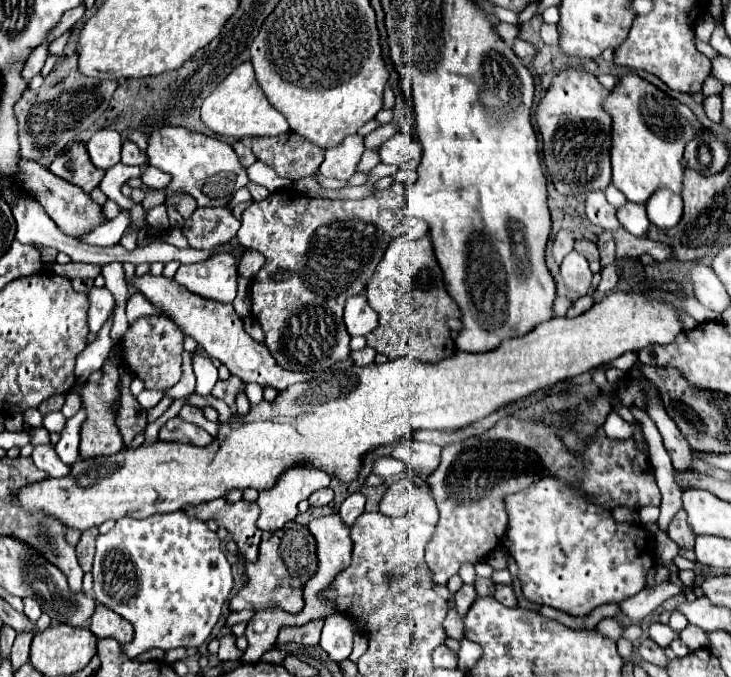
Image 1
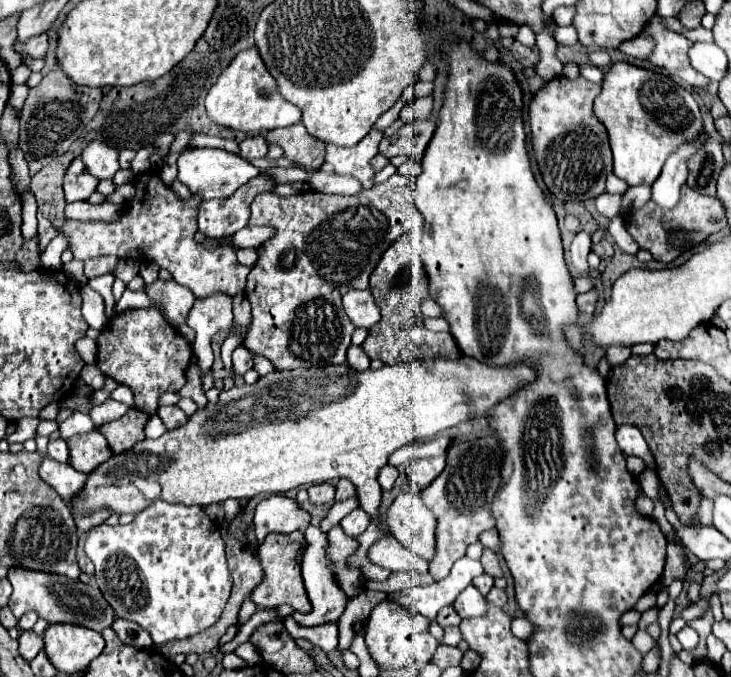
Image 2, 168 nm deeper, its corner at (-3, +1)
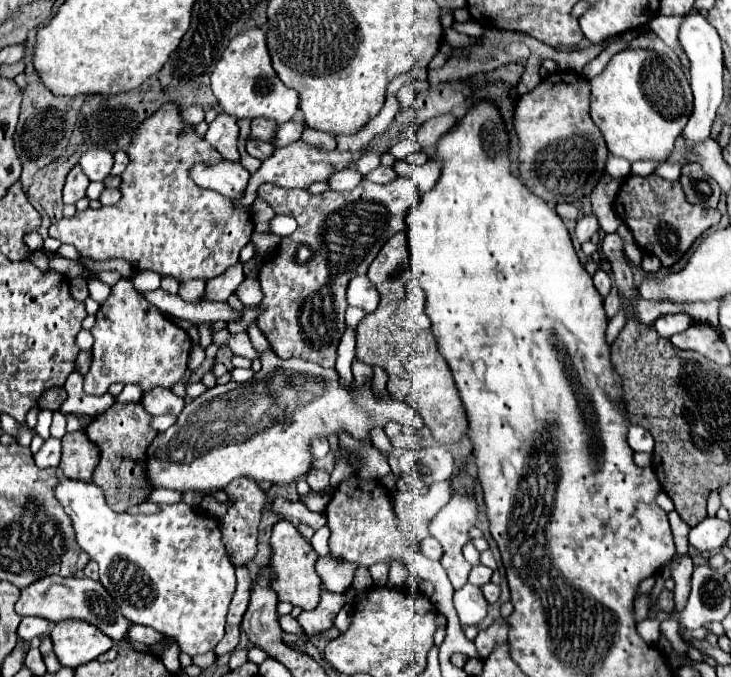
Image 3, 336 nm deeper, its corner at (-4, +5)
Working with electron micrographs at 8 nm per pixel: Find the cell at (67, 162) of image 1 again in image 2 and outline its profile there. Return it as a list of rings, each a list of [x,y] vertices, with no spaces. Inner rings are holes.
[[[76,157],[64,177],[66,203],[86,201],[96,191],[96,185],[98,185],[98,179],[90,177],[90,173],[86,173],[86,167],[82,165],[82,159]]]

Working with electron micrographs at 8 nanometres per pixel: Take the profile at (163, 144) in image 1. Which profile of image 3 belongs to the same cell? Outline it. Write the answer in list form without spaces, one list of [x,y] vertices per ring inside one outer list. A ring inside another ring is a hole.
[[[223,159],[215,165],[207,165],[207,163],[193,165],[191,179],[203,189],[213,189],[233,199],[245,191],[249,181],[249,171],[239,161]]]

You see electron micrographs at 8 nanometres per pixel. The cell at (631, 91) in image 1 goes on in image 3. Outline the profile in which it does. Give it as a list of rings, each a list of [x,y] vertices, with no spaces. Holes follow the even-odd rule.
[[[623,49],[613,55],[603,73],[589,83],[591,117],[605,137],[609,153],[623,157],[629,163],[665,163],[693,111],[693,93],[683,69],[667,55],[643,49]]]

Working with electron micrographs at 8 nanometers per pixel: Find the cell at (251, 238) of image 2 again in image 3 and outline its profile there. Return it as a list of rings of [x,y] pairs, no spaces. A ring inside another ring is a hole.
[[[275,215],[271,221],[269,221],[269,231],[279,235],[279,237],[285,237],[285,235],[291,235],[293,231],[297,229],[297,223],[293,217],[287,217],[287,215]]]

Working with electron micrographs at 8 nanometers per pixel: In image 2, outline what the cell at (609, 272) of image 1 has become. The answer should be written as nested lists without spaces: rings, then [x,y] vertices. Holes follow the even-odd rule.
[[[614,215],[614,217],[610,219],[608,231],[610,231],[612,239],[614,239],[624,251],[628,251],[628,253],[636,253],[636,251],[638,251],[636,241],[630,237],[630,233],[626,231],[626,227],[624,227],[624,223],[622,223],[622,219],[620,219],[618,215]]]

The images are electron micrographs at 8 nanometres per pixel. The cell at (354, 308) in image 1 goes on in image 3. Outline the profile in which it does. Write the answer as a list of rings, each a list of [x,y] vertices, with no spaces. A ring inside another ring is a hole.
[[[359,275],[359,277],[353,277],[349,281],[347,303],[351,307],[363,309],[365,313],[373,313],[377,309],[377,305],[379,305],[379,293],[377,293],[377,289],[373,287],[373,283],[369,281],[367,275]]]

